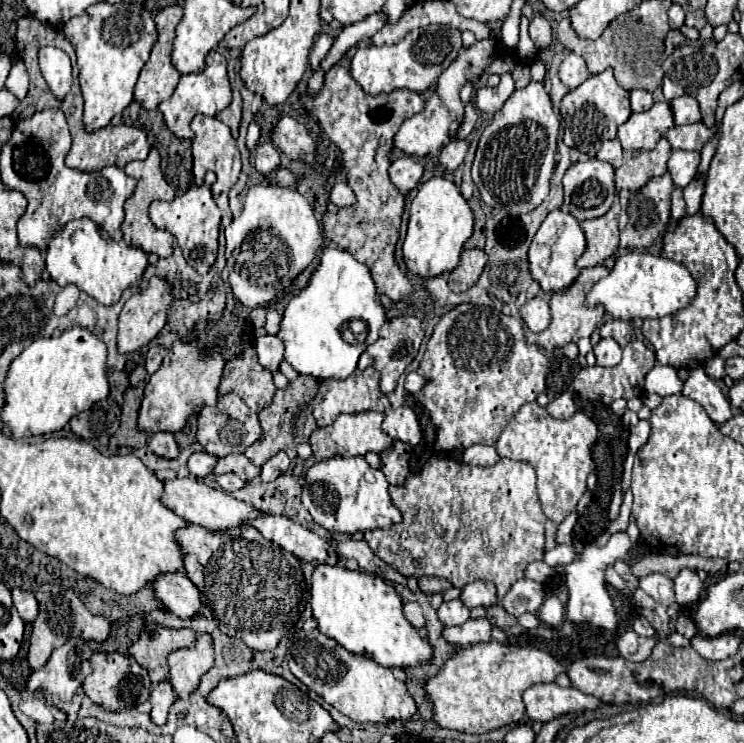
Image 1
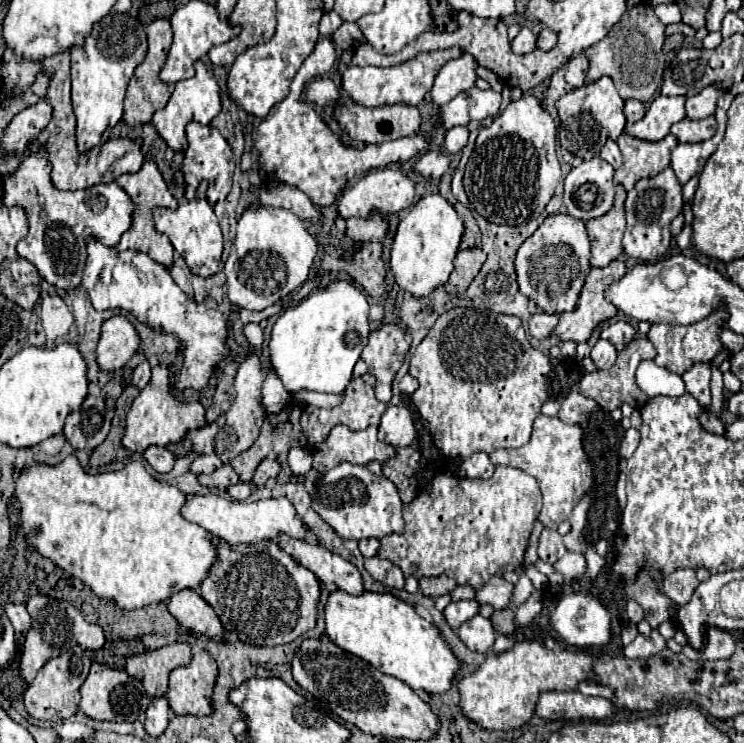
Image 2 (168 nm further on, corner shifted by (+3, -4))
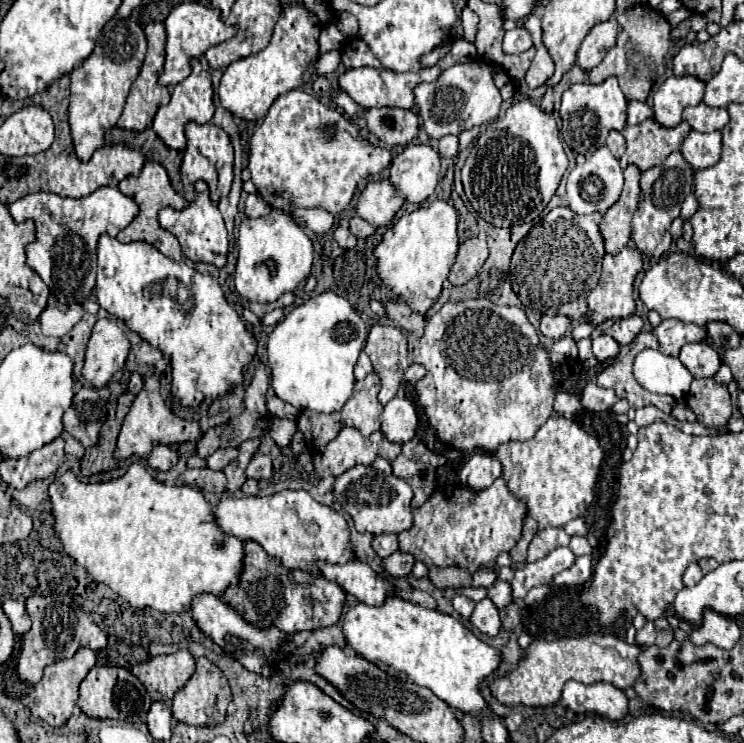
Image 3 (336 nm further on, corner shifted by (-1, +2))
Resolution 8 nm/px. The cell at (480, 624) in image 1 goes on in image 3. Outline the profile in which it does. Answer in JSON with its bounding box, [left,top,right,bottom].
[470,598,502,636]

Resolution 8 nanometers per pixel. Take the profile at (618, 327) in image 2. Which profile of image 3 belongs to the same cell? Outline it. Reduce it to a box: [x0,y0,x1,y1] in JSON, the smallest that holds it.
[610,314,642,344]

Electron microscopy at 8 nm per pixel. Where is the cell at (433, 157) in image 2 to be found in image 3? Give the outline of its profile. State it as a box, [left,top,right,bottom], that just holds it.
[390,144,440,202]

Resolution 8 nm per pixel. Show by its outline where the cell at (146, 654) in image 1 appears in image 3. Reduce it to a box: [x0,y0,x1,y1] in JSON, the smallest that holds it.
[132,648,194,704]

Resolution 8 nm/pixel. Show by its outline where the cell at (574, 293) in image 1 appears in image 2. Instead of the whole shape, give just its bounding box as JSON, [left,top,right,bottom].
[554,260,628,342]

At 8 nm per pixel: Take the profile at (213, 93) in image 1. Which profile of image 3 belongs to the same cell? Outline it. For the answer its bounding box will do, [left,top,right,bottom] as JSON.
[154,60,214,150]

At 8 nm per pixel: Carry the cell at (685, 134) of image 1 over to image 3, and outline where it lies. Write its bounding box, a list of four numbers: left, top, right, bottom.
[682,104,728,132]

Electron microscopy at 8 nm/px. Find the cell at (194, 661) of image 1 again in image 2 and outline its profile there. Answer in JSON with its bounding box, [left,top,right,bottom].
[168,650,218,716]

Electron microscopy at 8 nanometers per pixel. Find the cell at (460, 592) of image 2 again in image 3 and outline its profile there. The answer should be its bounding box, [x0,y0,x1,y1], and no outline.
[472,568,496,588]

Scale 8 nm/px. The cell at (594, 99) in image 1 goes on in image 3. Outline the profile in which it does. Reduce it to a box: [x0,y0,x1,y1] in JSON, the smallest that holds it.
[562,78,626,154]

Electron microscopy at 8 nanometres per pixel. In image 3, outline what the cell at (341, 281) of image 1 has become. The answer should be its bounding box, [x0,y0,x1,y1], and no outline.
[268,290,368,414]

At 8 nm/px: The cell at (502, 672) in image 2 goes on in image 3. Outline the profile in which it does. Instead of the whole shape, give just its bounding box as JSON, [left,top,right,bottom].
[490,634,640,706]

